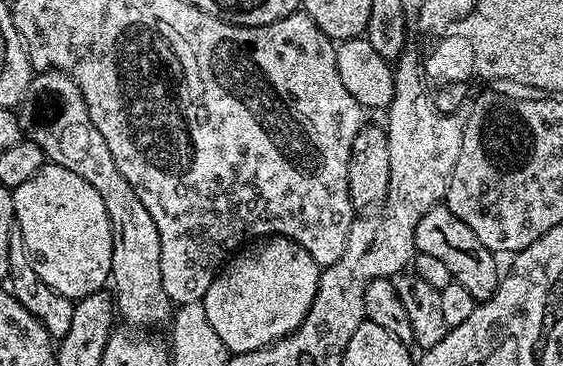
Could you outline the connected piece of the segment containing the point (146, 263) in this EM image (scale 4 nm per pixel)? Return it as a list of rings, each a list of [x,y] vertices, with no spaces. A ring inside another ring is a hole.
[[[55,70],[41,71],[39,74],[33,75],[32,81],[28,83],[26,94],[18,105],[18,115],[21,133],[27,139],[33,140],[44,151],[45,157],[51,163],[62,166],[66,170],[74,170],[74,174],[86,178],[86,182],[90,182],[90,186],[94,186],[94,190],[98,190],[98,194],[102,194],[102,202],[106,202],[106,210],[112,227],[112,274],[110,284],[111,287],[116,287],[116,292],[114,291],[114,308],[118,313],[119,319],[121,316],[122,319],[130,323],[127,325],[136,330],[152,330],[148,328],[160,328],[163,324],[165,327],[174,315],[174,305],[172,299],[166,294],[165,287],[162,286],[162,242],[158,242],[158,226],[154,226],[154,218],[150,218],[150,210],[146,210],[146,206],[142,206],[138,194],[134,194],[134,186],[130,186],[130,182],[126,182],[126,178],[122,178],[122,170],[118,170],[118,166],[114,166],[114,154],[110,154],[110,146],[106,146],[106,138],[102,138],[102,134],[98,134],[98,126],[94,126],[94,122],[90,118],[90,110],[86,106],[86,98],[82,94],[82,90],[78,90],[76,83],[62,72]]]

